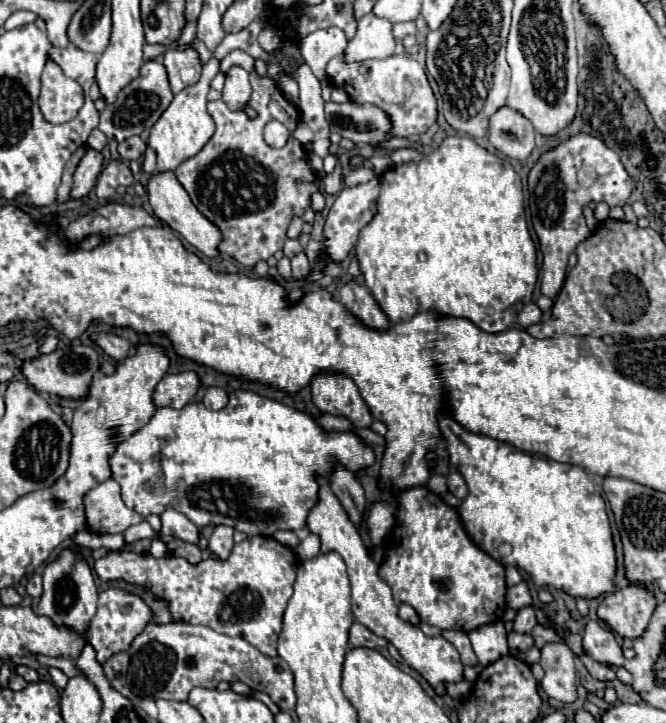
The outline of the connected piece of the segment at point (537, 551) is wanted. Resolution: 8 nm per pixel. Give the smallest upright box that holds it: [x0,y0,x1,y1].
[439,411,617,599]

